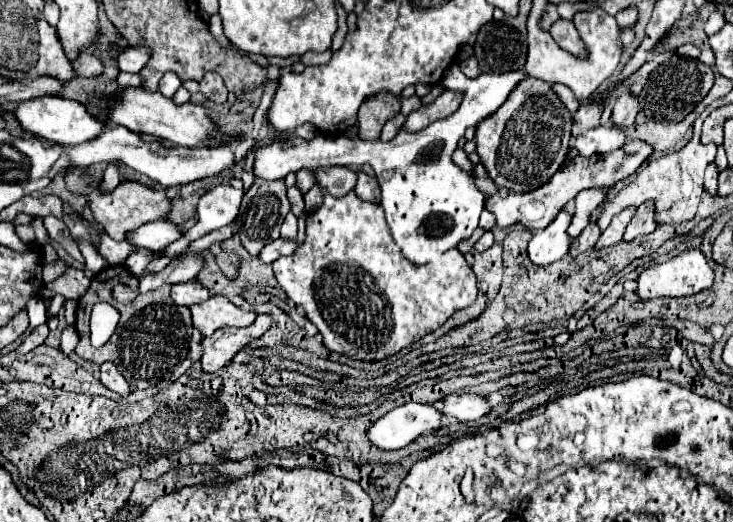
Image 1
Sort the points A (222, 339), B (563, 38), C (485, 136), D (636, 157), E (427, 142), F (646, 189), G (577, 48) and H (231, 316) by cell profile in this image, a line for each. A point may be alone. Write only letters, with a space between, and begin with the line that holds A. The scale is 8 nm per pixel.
A
B G
C
D
E
F
H

